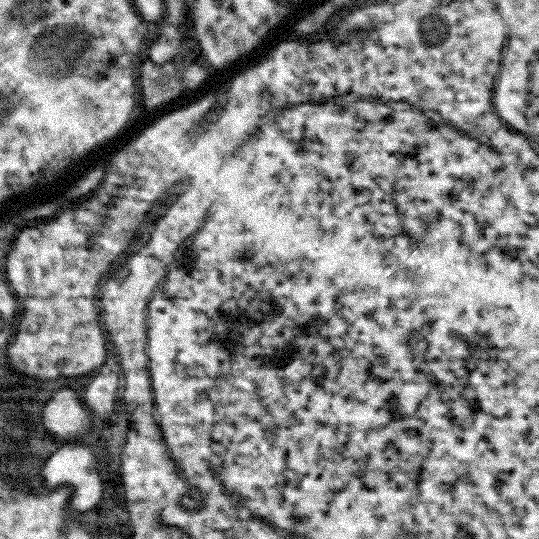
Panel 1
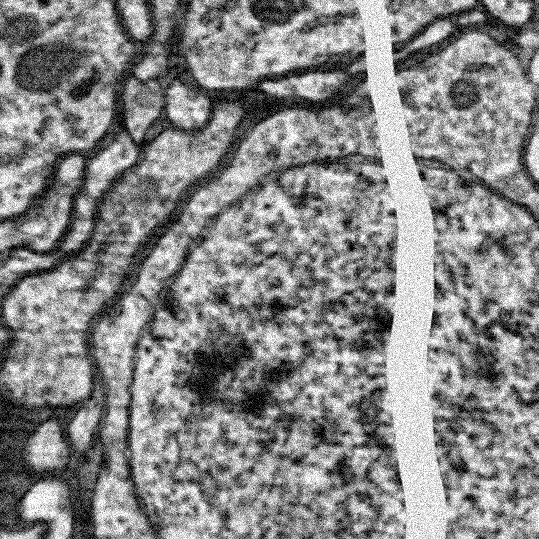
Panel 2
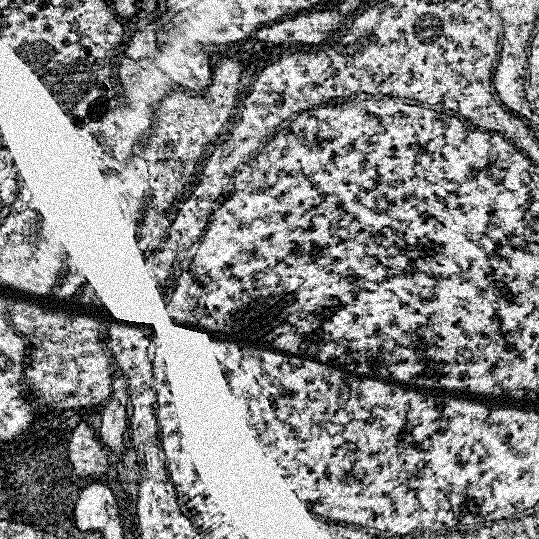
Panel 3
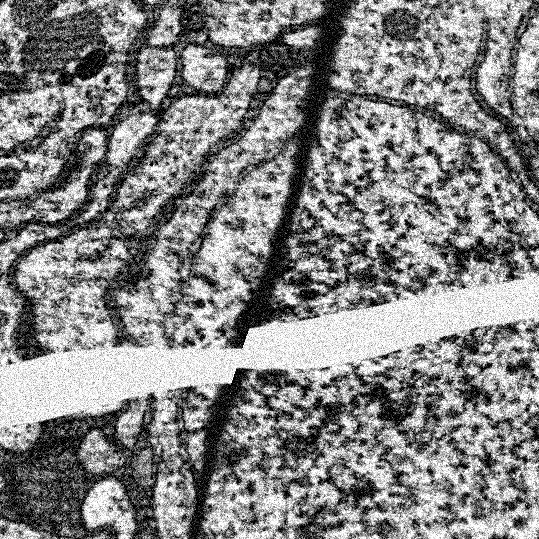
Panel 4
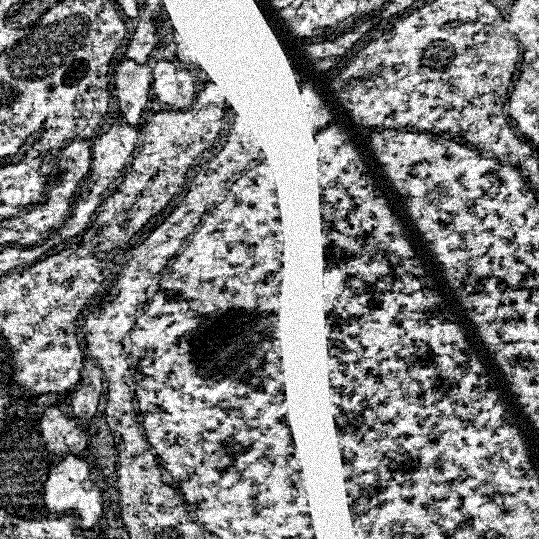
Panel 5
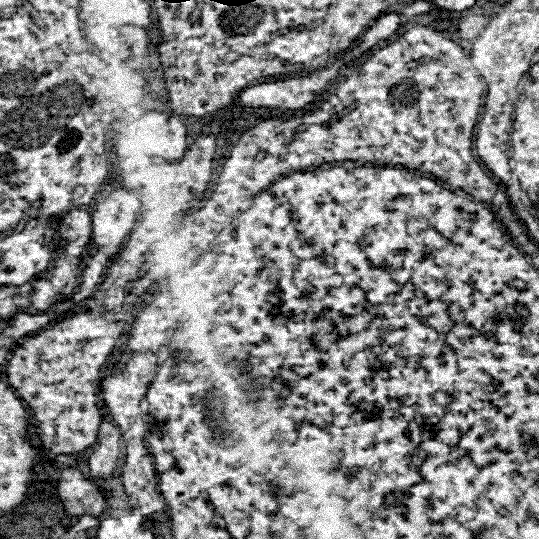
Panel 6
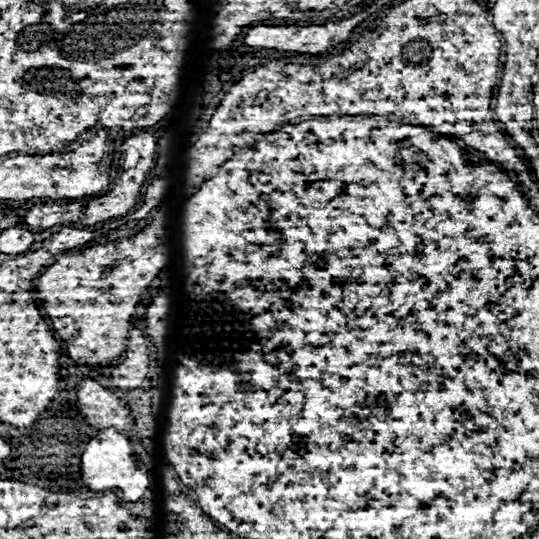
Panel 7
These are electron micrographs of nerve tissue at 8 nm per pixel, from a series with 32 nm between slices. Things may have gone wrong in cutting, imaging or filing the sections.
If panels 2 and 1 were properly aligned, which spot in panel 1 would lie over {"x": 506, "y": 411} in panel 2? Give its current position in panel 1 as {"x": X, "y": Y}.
{"x": 521, "y": 347}

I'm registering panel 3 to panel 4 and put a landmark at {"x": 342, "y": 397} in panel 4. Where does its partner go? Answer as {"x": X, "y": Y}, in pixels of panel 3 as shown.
{"x": 384, "y": 348}

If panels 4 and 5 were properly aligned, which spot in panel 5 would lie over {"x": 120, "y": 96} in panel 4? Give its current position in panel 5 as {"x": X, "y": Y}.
{"x": 101, "y": 108}

